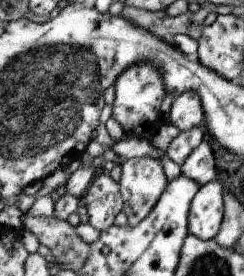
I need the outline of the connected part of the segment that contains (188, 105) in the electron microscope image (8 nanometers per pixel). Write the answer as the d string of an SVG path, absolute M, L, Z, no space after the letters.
M188 90L177 95L172 101L169 118L170 123L181 132L200 125L204 119L204 110L198 93Z

